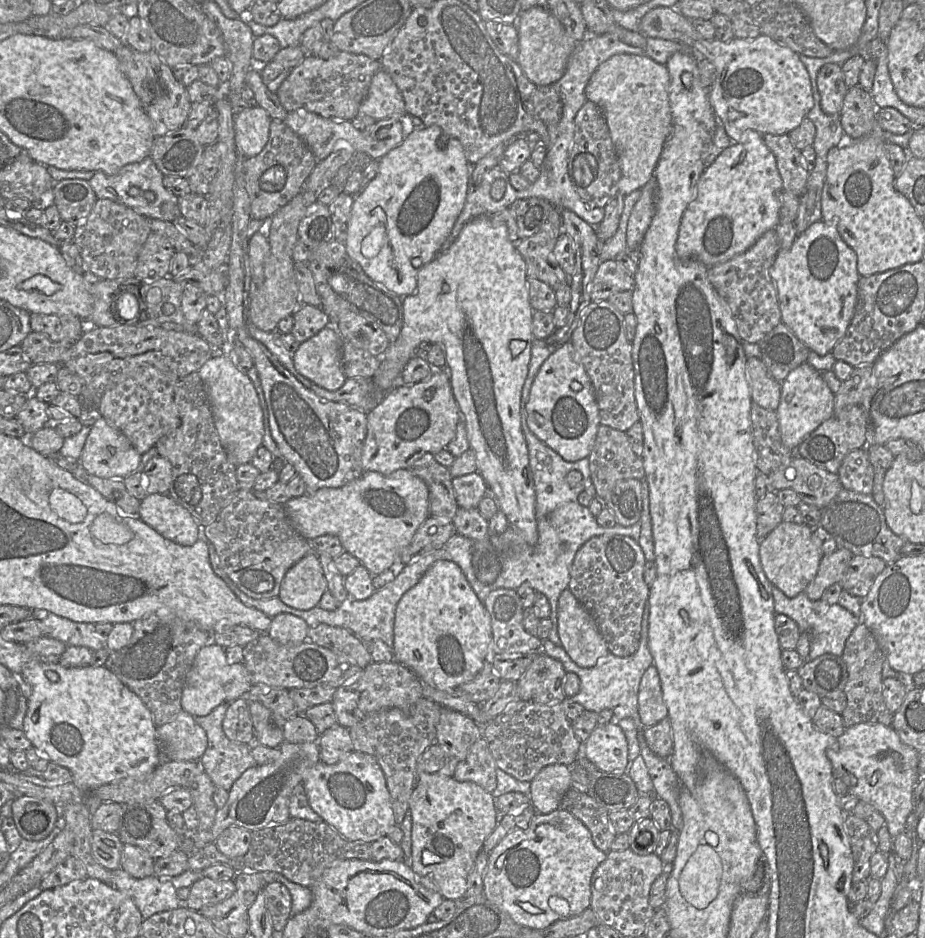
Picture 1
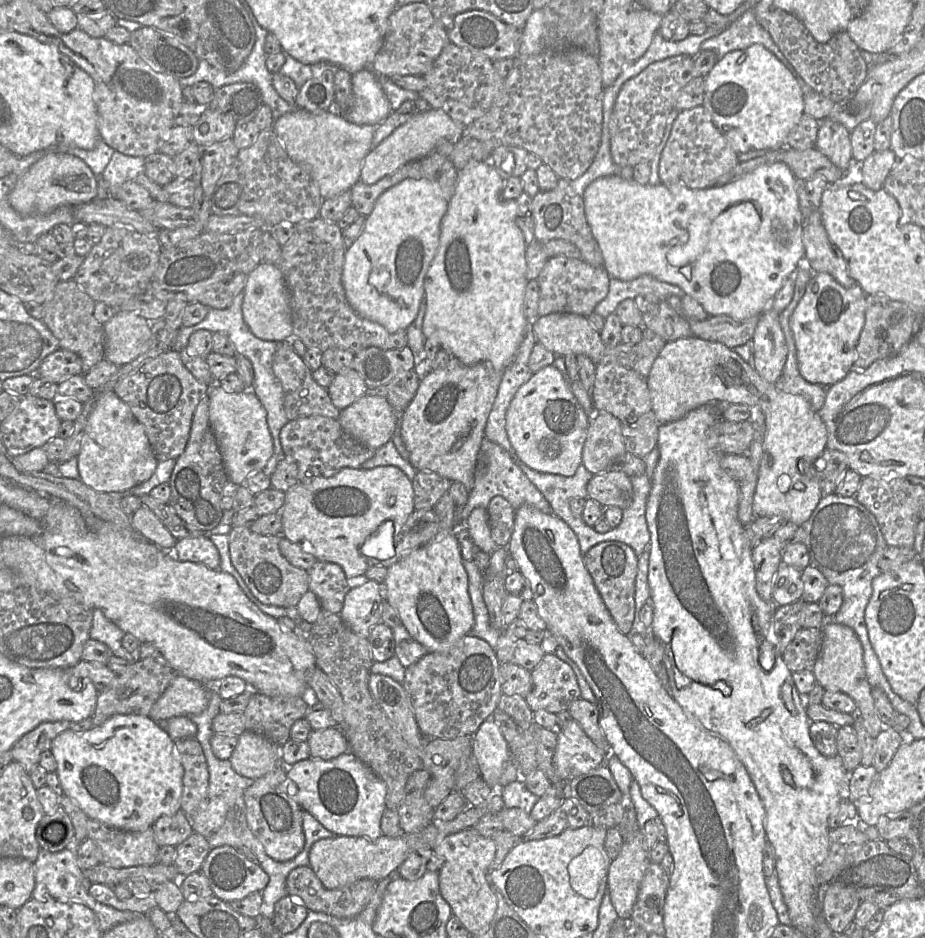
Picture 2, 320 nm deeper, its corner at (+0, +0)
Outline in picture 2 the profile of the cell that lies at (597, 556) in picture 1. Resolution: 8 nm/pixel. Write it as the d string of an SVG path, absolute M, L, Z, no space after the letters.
M604 541L591 547L583 556L583 560L619 631L627 635L635 615L635 581L638 572L638 556L625 543Z

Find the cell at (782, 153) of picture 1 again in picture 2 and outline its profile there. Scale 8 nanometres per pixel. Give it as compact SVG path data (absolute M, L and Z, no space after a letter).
M817 207L812 210L808 217L803 218L803 245L804 256L809 260L813 272L826 272L845 288L851 288L857 284L848 273L848 266L842 252L829 238L822 223L820 210Z

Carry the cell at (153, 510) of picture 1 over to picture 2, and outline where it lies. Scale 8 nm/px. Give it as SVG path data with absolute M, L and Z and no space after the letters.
M208 536L179 539L173 549L167 552L176 560L200 563L213 570L220 569L219 551Z

